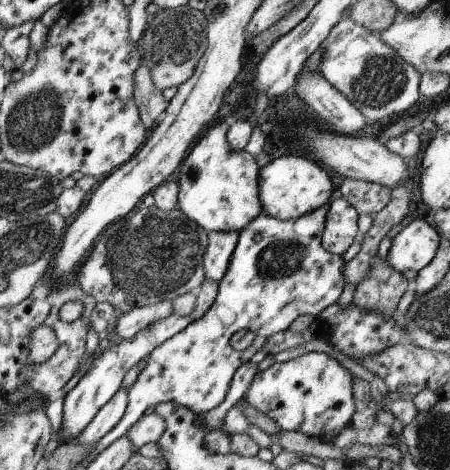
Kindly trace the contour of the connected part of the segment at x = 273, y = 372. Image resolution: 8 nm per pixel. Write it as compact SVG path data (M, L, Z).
M307 352L287 362L273 363L263 372L257 371L247 388L245 397L248 406L261 414L266 414L280 430L301 432L308 437L316 436L317 439L327 432L349 426L354 412L352 376L336 360L326 356L323 352Z

